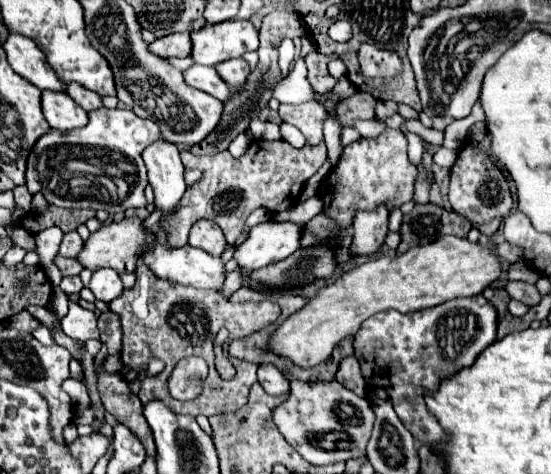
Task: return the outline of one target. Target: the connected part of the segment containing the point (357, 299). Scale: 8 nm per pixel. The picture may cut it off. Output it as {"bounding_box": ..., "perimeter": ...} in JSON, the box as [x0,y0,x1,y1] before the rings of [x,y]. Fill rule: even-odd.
{"bounding_box":[268,236,500,368],"perimeter":[[[442,236],[440,240],[436,240],[432,244],[410,248],[402,256],[394,256],[394,258],[382,256],[382,258],[370,260],[350,272],[344,272],[336,282],[320,288],[318,294],[312,300],[308,300],[306,308],[300,308],[300,312],[294,312],[292,316],[288,316],[270,334],[268,348],[272,354],[288,358],[300,368],[314,368],[314,366],[322,364],[324,360],[328,360],[328,356],[340,344],[340,340],[354,336],[366,318],[370,318],[378,312],[384,312],[388,308],[394,308],[394,310],[406,314],[406,312],[416,312],[416,310],[438,306],[438,304],[458,298],[458,296],[476,296],[488,284],[492,284],[498,276],[500,276],[500,262],[488,246],[470,244],[468,240],[462,240],[456,236]]]}

